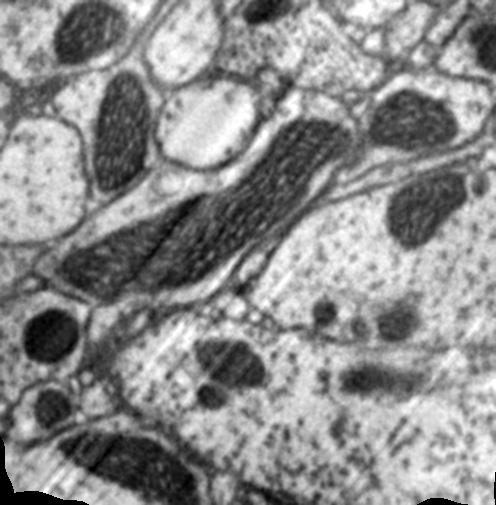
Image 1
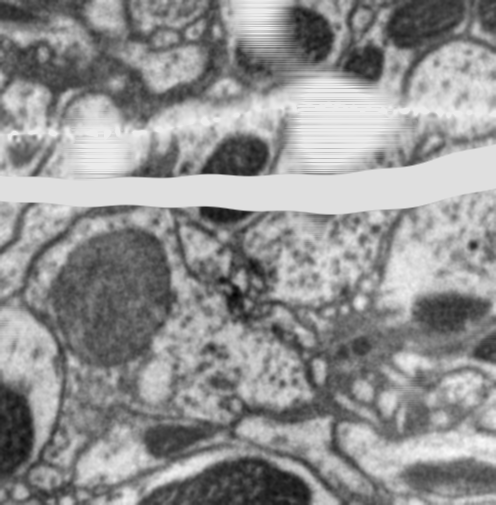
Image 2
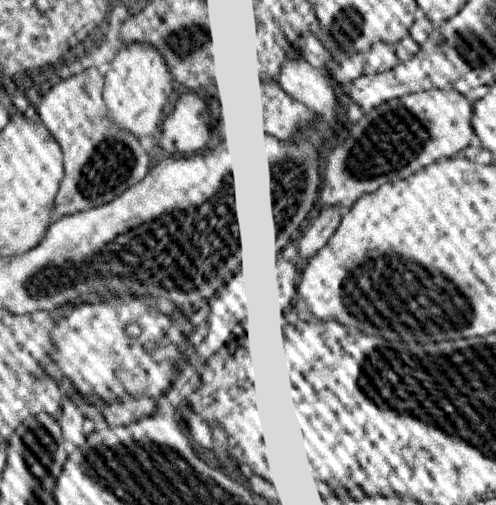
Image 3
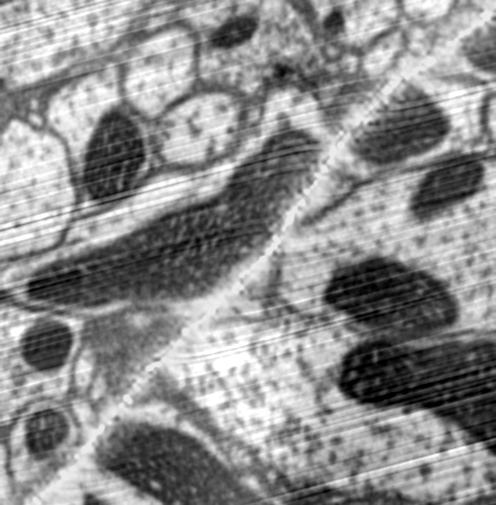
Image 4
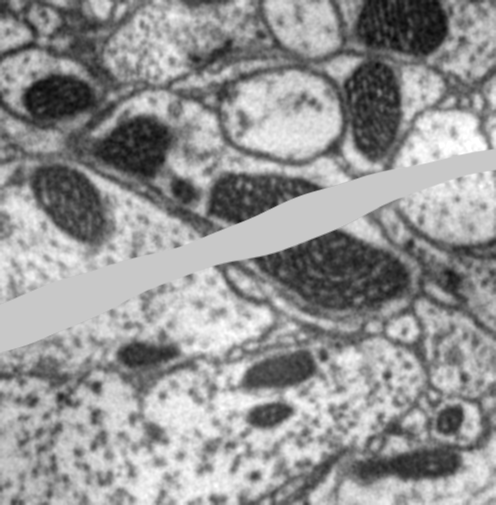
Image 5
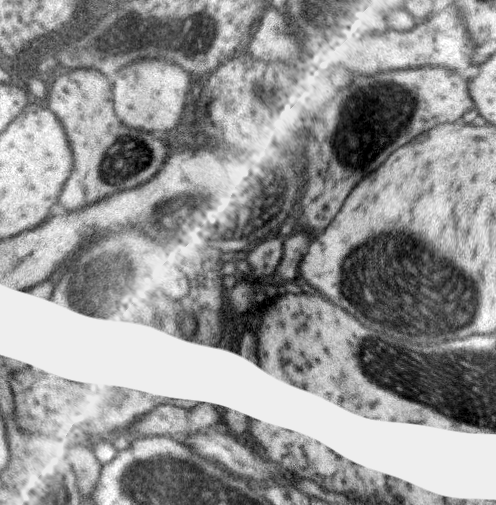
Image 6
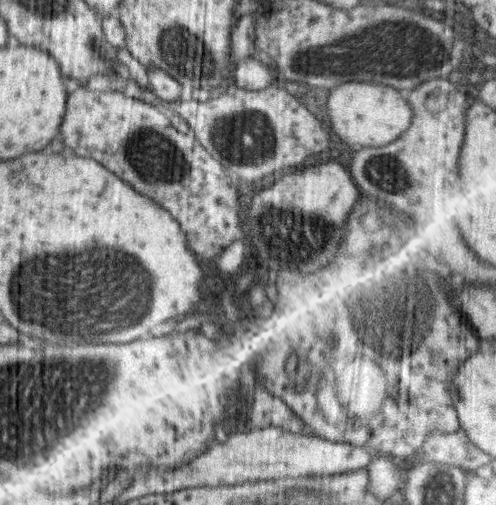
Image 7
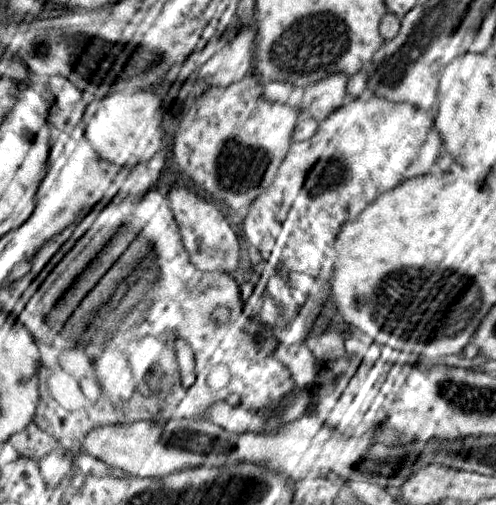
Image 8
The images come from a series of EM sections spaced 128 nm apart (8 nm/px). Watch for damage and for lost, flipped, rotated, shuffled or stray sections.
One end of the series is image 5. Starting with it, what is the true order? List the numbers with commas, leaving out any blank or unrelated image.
5, 1, 4, 3, 6, 7, 8, 2

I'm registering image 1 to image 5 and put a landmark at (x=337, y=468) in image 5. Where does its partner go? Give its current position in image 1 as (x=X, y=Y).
(x=165, y=462)

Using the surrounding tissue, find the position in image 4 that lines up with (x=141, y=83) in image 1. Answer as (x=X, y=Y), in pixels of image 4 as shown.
(x=133, y=91)

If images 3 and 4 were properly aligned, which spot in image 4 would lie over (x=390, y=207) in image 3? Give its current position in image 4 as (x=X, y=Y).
(x=383, y=202)

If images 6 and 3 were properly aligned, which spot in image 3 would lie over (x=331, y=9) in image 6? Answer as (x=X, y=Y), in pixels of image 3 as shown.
(x=337, y=41)

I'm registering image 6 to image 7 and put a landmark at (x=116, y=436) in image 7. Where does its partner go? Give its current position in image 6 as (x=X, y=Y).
(x=382, y=407)

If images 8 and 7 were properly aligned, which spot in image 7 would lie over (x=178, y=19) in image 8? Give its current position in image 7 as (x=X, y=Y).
(x=324, y=30)

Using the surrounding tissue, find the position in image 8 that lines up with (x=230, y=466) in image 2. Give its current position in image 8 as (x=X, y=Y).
(x=212, y=467)

